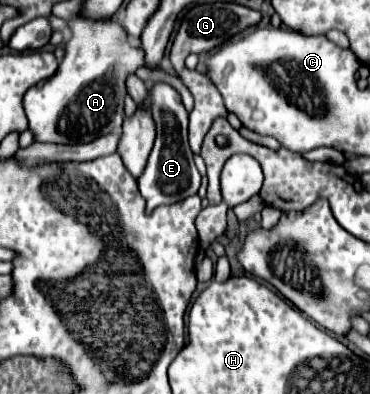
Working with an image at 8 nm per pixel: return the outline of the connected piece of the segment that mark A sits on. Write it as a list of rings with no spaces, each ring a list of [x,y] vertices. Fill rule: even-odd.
[[[77,19],[71,27],[71,39],[65,47],[65,57],[59,63],[59,69],[53,77],[43,83],[33,85],[23,97],[23,109],[29,121],[29,131],[33,133],[37,143],[59,143],[59,145],[75,145],[89,143],[95,137],[117,131],[123,121],[123,99],[127,95],[125,77],[135,73],[137,67],[143,67],[143,49],[133,47],[127,33],[119,23],[83,23]]]

